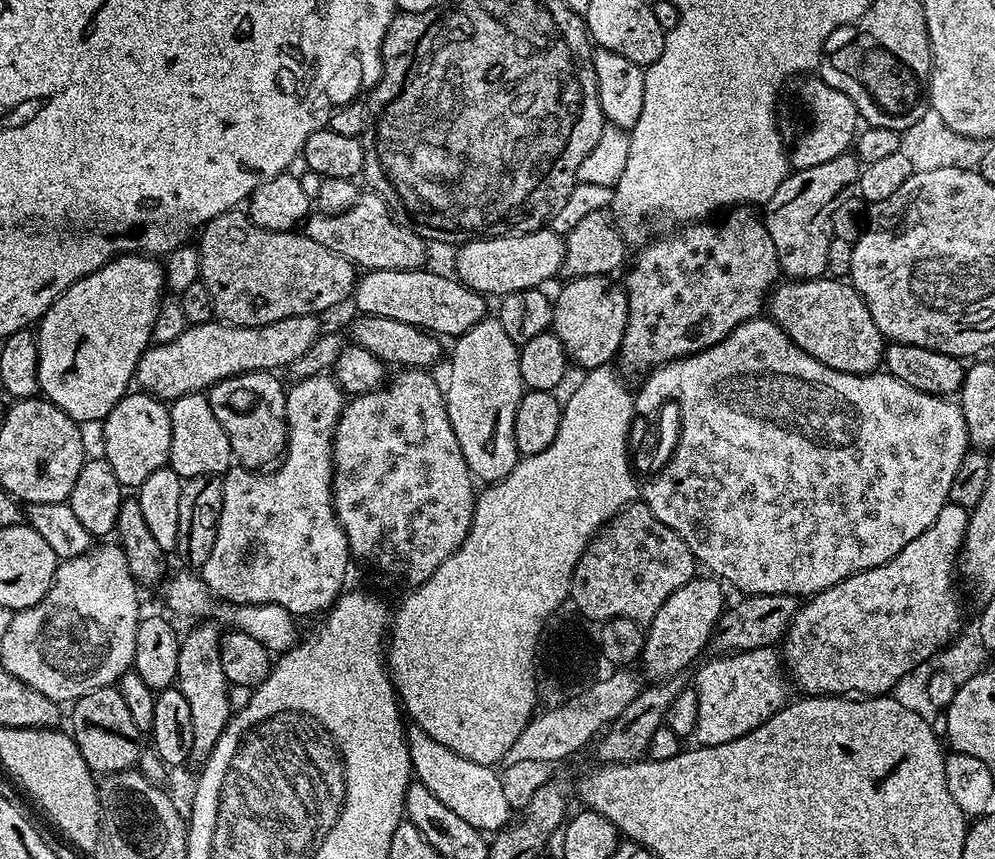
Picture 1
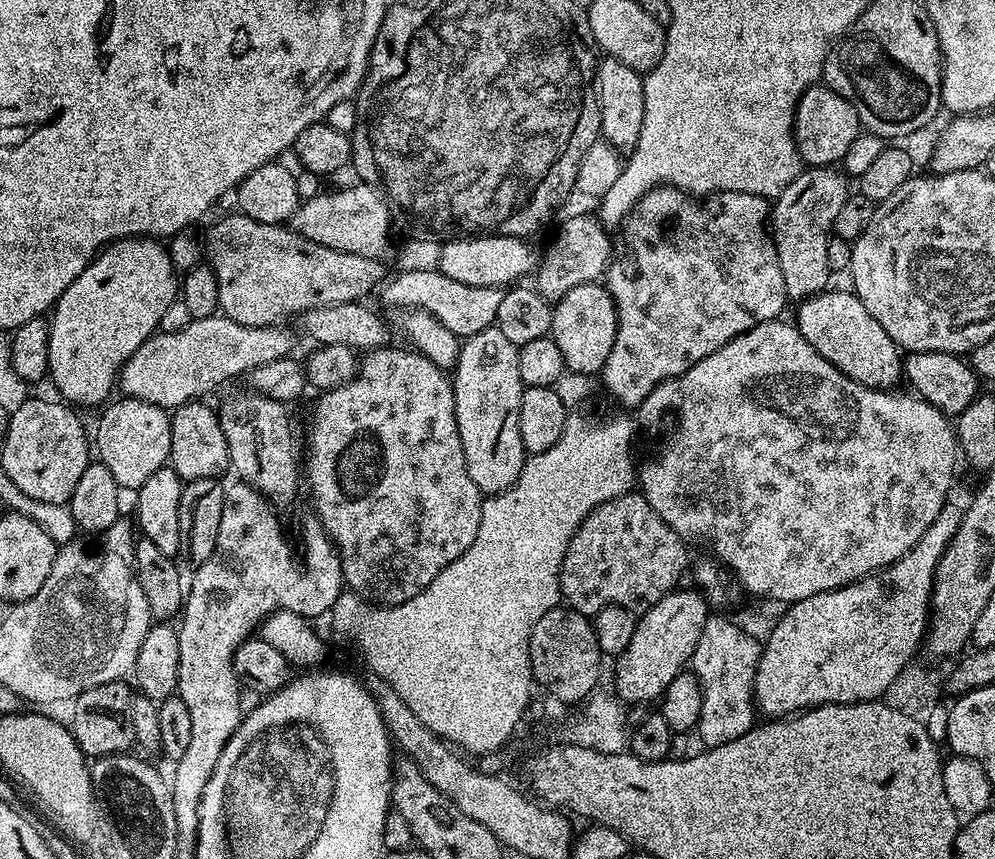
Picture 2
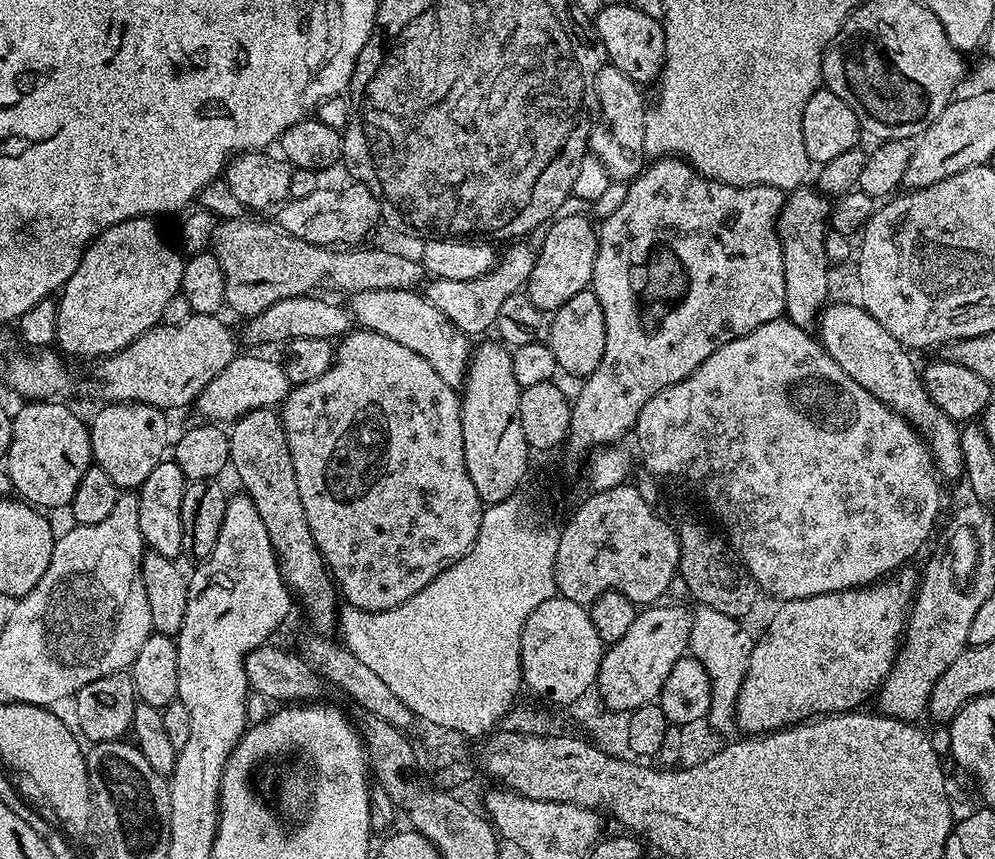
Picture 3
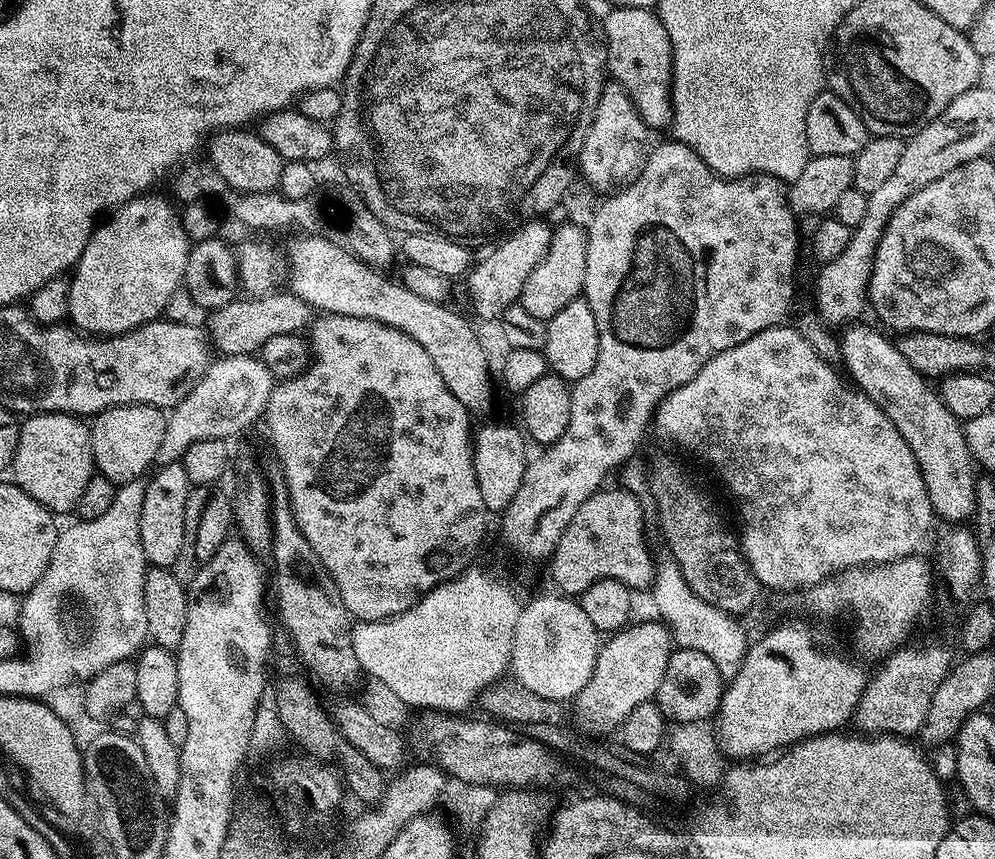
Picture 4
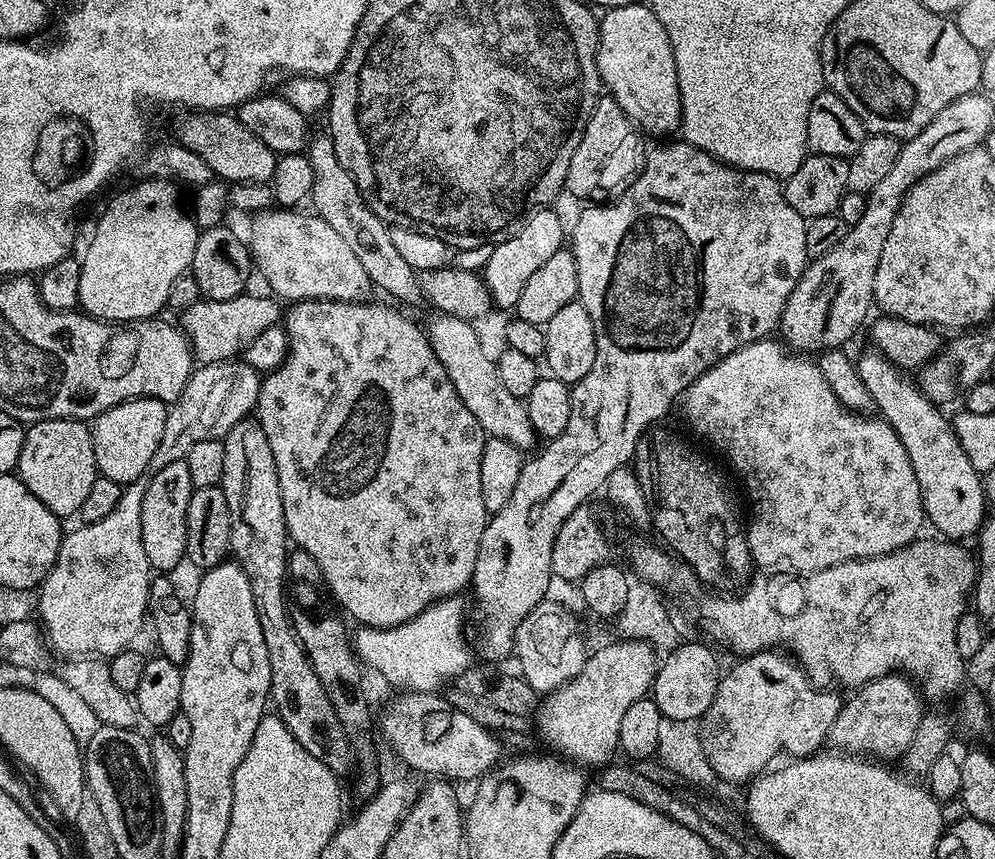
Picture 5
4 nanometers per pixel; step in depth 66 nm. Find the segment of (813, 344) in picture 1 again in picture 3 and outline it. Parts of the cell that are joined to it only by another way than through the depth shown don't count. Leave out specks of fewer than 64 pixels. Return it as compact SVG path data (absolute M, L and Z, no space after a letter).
M829 303L820 313L818 321L818 339L824 350L842 366L862 390L870 390L878 402L882 402L891 412L897 412L903 420L907 420L928 445L932 461L936 463L936 471L945 481L960 480L964 475L964 455L960 441L961 425L952 420L934 402L930 402L930 394L926 394L926 386L922 379L921 369L912 361L913 353L882 326L859 303Z

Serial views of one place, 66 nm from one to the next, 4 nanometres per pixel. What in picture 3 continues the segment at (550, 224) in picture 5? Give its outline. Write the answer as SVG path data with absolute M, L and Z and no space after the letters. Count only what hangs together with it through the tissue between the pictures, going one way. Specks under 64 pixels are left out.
M528 242L509 243L505 247L508 249L502 252L495 266L473 280L429 279L422 295L431 304L438 306L438 310L442 310L442 314L446 314L446 318L458 326L458 330L462 330L469 338L476 338L479 332L484 332L487 328L489 331L495 325L502 302L506 302L510 294L521 291L527 285L530 270L534 270L537 249L524 243Z

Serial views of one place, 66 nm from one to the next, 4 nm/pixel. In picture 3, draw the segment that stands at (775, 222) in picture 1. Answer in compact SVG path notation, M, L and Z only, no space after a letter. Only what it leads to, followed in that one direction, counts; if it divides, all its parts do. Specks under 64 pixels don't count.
M801 186L787 193L777 228L782 242L782 258L786 274L784 316L794 326L812 330L817 327L820 313L830 300L828 297L830 265L826 258L824 241L824 237L830 231L830 200L823 191L808 187Z

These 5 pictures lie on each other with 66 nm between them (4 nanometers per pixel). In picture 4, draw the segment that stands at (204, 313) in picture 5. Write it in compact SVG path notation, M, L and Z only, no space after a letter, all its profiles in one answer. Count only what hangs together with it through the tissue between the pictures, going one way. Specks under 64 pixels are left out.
M273 290L263 296L255 298L244 298L248 300L239 300L233 298L229 300L226 306L215 309L211 313L212 316L206 323L206 331L211 347L217 348L220 356L250 356L259 353L260 347L270 340L278 336L294 336L304 331L311 325L314 319L314 309L306 302L302 302L302 298L298 298L290 290Z

